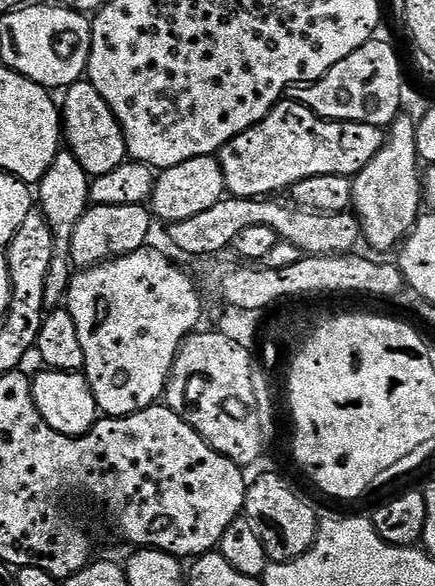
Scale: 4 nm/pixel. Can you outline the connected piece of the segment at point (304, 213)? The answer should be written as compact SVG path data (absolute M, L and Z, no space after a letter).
M226 196L215 207L202 211L199 215L191 215L191 219L172 222L168 226L169 241L181 253L189 257L213 257L216 253L228 250L232 246L235 235L240 235L246 227L271 227L278 238L286 245L293 245L305 255L349 255L363 237L363 225L352 212L344 213L313 213L311 209L298 208L293 203L280 205L277 199L258 199L256 197Z

